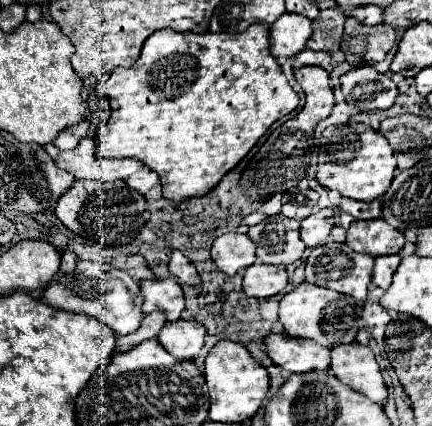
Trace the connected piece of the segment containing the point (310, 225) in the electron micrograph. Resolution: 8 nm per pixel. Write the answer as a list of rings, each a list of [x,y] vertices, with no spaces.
[[[316,209],[310,217],[302,221],[302,229],[300,229],[302,241],[308,247],[320,247],[326,243],[326,237],[330,235],[334,225],[336,221],[332,209]]]

